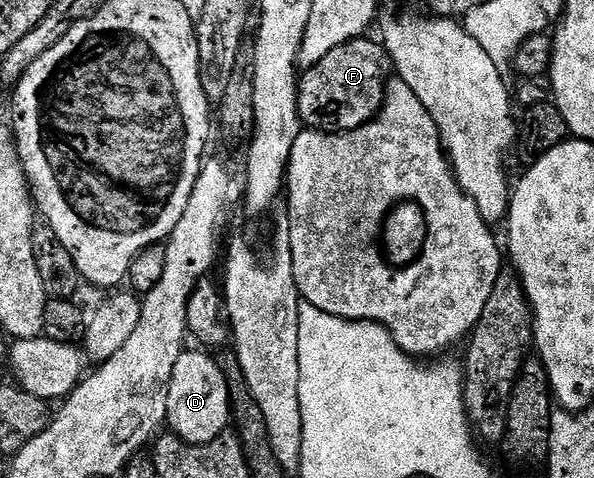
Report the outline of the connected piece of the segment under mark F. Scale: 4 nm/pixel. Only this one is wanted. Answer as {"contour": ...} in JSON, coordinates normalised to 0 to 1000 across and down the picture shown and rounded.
{"contour":[[[606,77],[591,82],[581,94],[567,94],[567,103],[561,103],[547,119],[540,119],[540,128],[534,128],[534,136],[515,142],[508,151],[503,169],[503,255],[512,268],[529,270],[534,274],[593,274],[608,262],[614,262],[625,249],[636,241],[638,232],[645,226],[645,215],[652,207],[652,178],[655,159],[660,155],[662,142],[657,123],[652,119],[652,107],[645,98],[643,88],[625,84],[625,77]]]}

